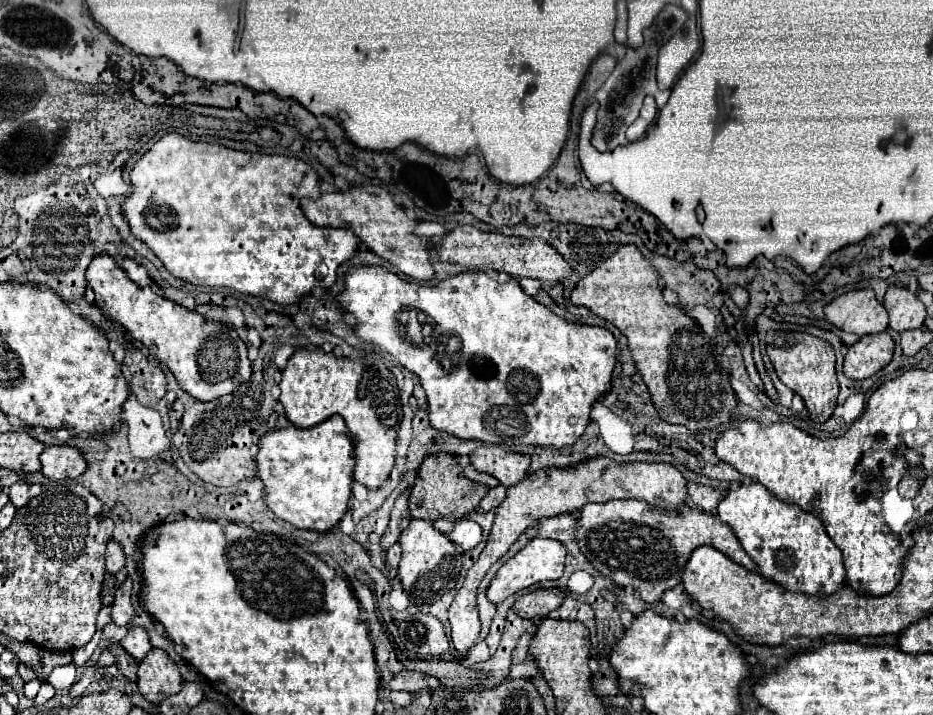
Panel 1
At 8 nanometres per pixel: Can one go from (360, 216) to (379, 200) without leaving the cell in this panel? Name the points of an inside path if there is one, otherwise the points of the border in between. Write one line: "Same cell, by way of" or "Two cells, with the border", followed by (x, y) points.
Same cell, by way of (360, 206)

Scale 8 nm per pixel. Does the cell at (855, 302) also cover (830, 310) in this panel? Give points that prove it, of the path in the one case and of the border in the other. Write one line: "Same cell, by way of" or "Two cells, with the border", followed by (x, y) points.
Same cell, by way of (842, 310)

